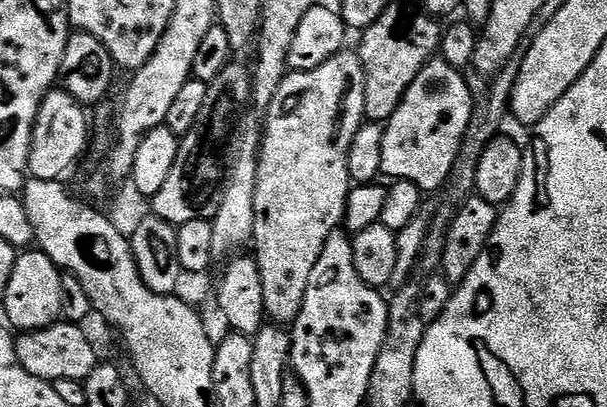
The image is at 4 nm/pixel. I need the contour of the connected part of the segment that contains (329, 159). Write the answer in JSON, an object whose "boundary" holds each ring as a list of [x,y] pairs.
{"boundary":[[[350,49],[336,53],[336,57],[324,61],[320,69],[290,71],[280,89],[276,89],[272,105],[264,113],[264,134],[256,177],[252,257],[260,269],[260,285],[264,285],[266,314],[275,324],[293,324],[304,305],[304,293],[308,293],[308,277],[312,277],[312,269],[316,269],[316,261],[320,261],[328,237],[339,230],[345,220],[346,198],[352,186],[348,153],[352,137],[356,137],[365,119],[364,69],[362,60]]]}

